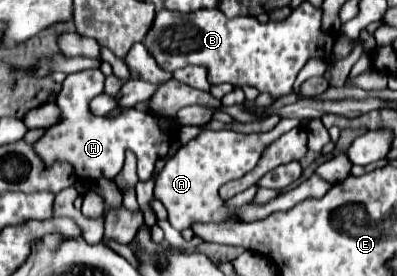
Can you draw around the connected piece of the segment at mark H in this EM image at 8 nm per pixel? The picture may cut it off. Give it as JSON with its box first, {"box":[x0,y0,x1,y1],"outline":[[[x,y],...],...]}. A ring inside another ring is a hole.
{"box":[33,70,171,186],"outline":[[[83,70],[69,74],[57,96],[57,106],[61,118],[57,124],[49,126],[45,134],[33,144],[41,160],[51,166],[55,162],[67,162],[73,166],[77,180],[83,186],[97,184],[95,180],[109,178],[113,180],[125,162],[125,152],[131,150],[137,156],[137,174],[145,182],[155,170],[155,162],[165,158],[171,146],[171,128],[161,126],[161,118],[137,108],[119,108],[119,116],[95,116],[89,110],[89,104],[95,96],[103,94],[105,76],[101,70]],[[113,126],[113,128],[111,128]]]}

